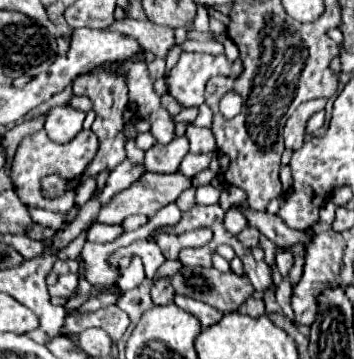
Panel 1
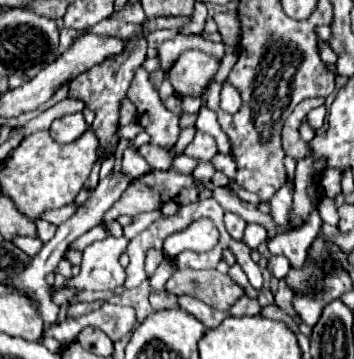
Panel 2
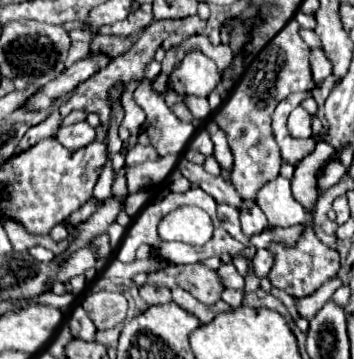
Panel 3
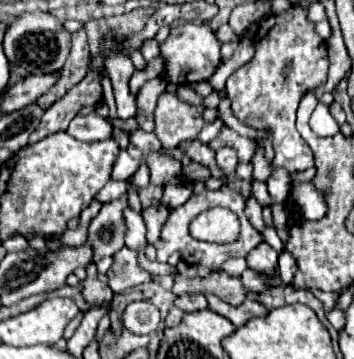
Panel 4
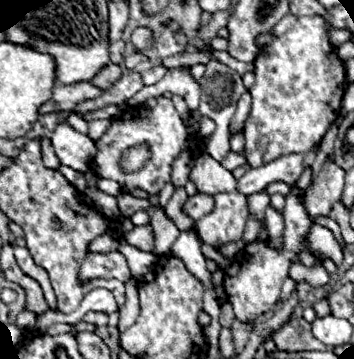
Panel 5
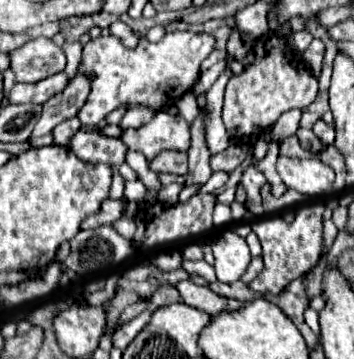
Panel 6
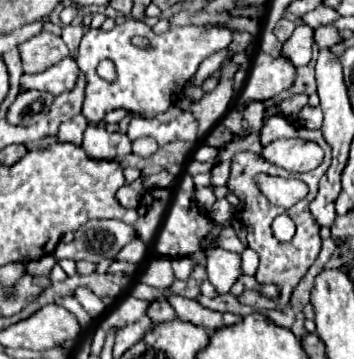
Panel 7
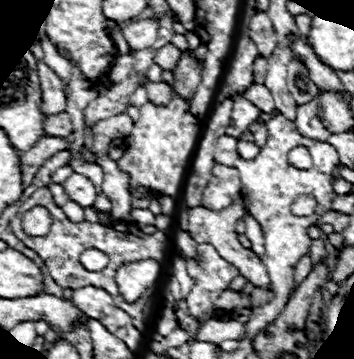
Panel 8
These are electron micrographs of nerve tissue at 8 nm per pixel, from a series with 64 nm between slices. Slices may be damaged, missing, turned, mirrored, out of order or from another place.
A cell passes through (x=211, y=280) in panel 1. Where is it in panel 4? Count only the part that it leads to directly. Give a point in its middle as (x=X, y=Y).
(x=230, y=289)

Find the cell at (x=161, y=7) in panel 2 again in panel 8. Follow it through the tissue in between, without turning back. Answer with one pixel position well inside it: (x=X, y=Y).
(x=350, y=258)

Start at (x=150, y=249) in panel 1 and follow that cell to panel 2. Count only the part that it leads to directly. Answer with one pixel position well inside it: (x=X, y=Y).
(x=154, y=259)

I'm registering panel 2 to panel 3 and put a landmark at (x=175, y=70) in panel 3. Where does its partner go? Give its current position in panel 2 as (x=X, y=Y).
(x=167, y=62)

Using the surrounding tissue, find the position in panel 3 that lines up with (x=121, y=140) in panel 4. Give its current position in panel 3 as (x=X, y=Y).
(x=108, y=148)

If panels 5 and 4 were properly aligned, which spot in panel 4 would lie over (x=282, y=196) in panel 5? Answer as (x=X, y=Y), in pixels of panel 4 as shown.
(x=114, y=110)

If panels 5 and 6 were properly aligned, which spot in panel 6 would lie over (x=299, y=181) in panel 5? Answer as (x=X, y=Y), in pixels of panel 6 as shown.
(x=79, y=124)

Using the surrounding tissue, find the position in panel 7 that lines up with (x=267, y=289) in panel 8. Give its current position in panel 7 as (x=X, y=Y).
(x=245, y=43)

